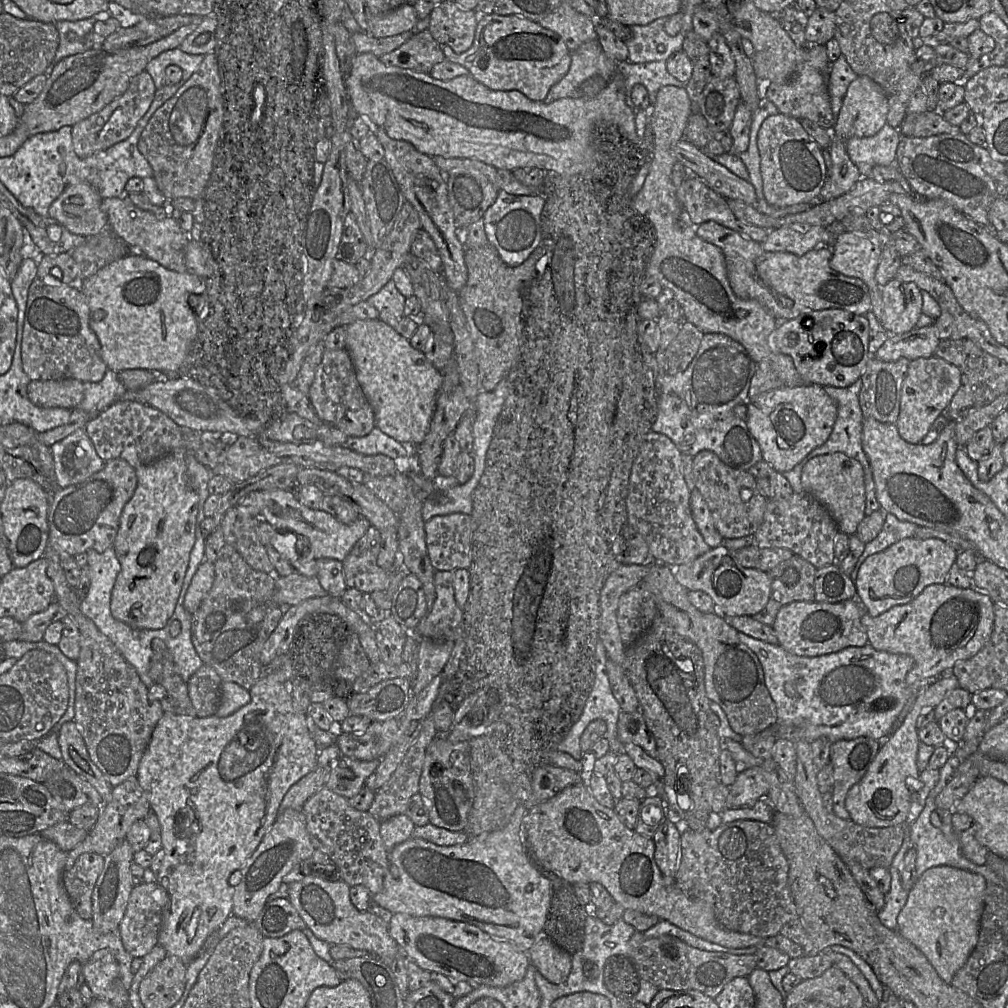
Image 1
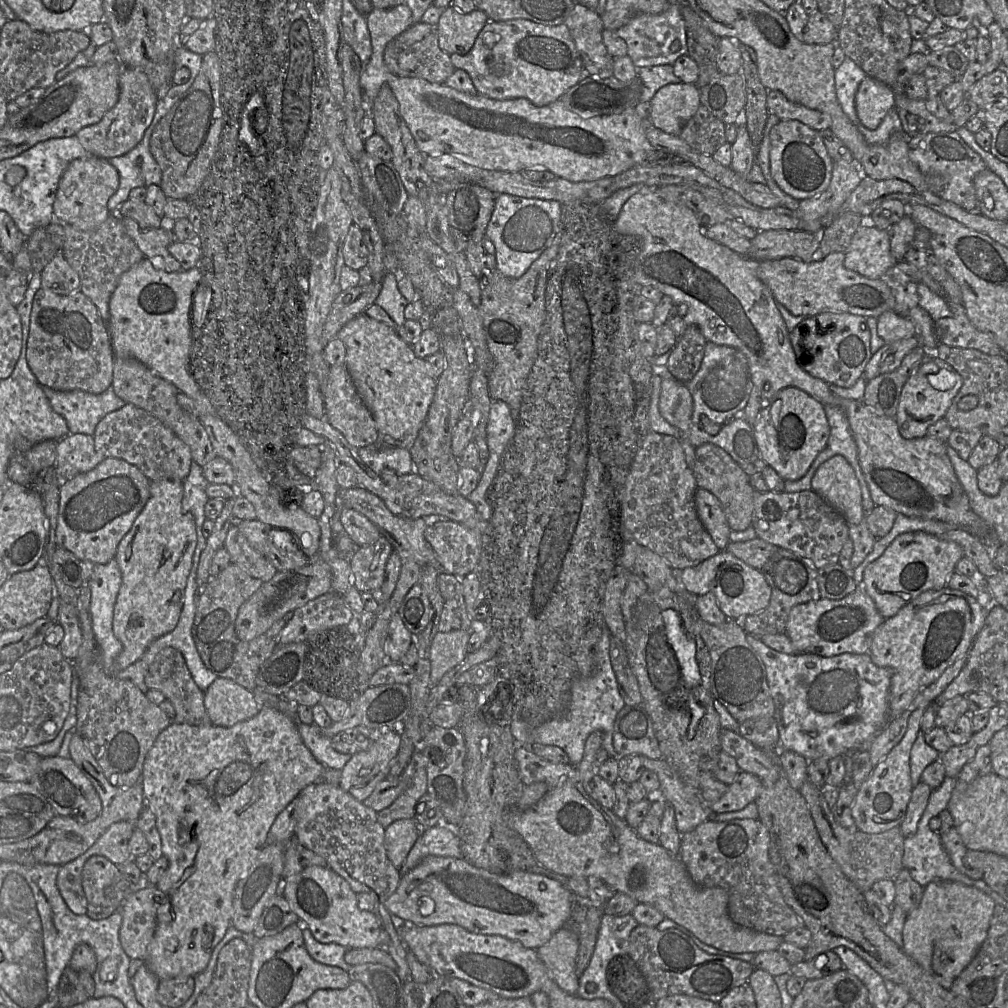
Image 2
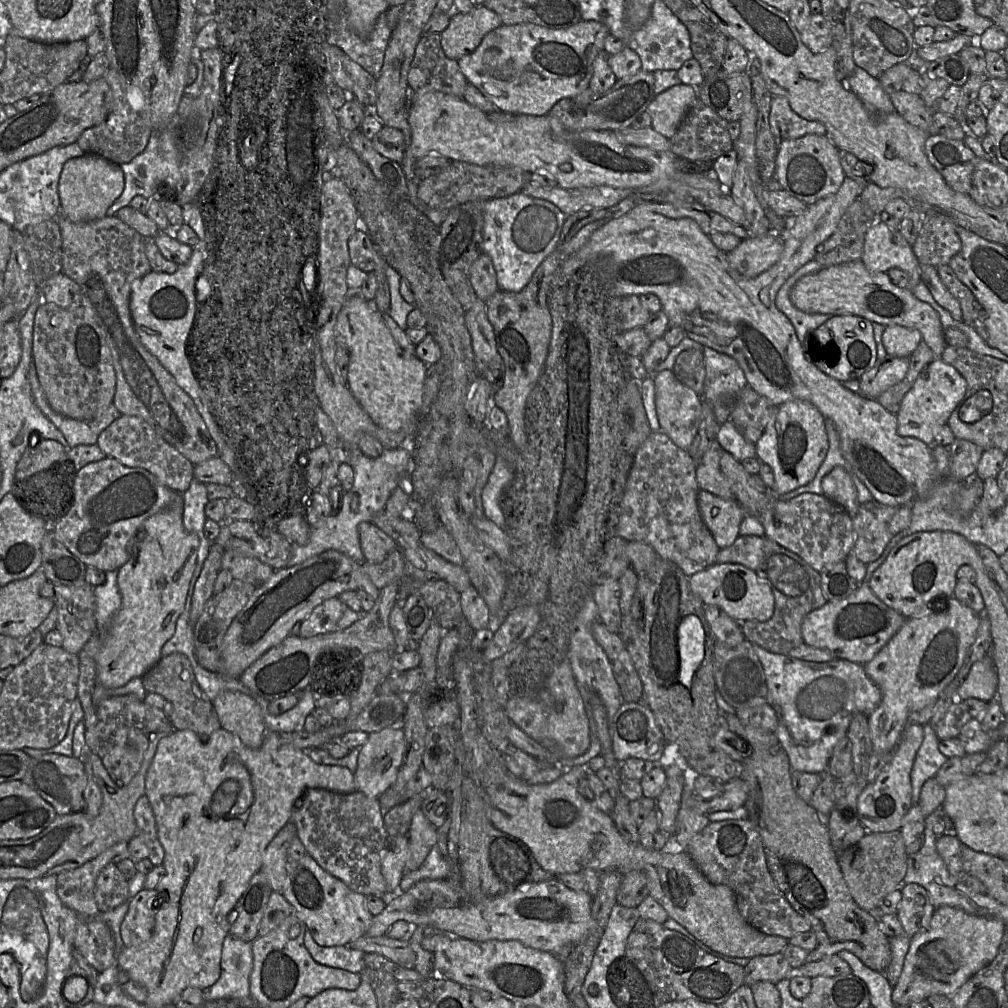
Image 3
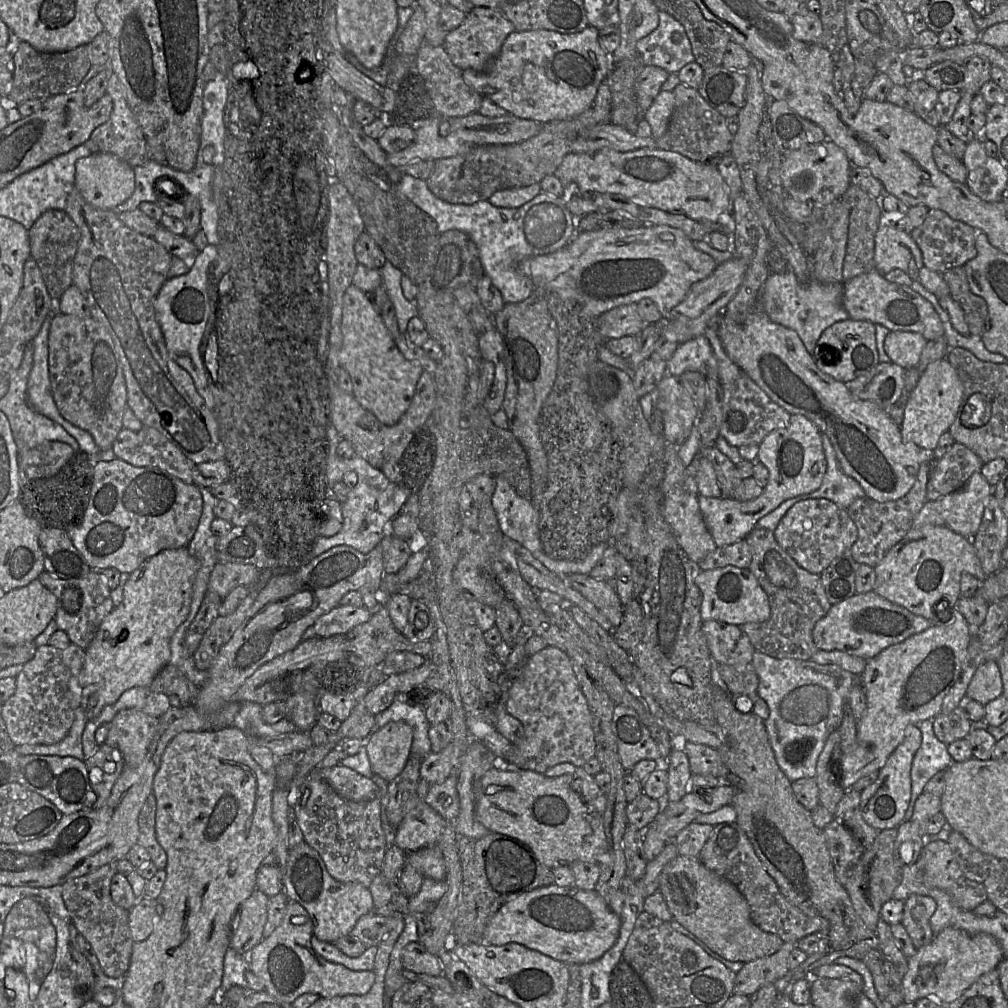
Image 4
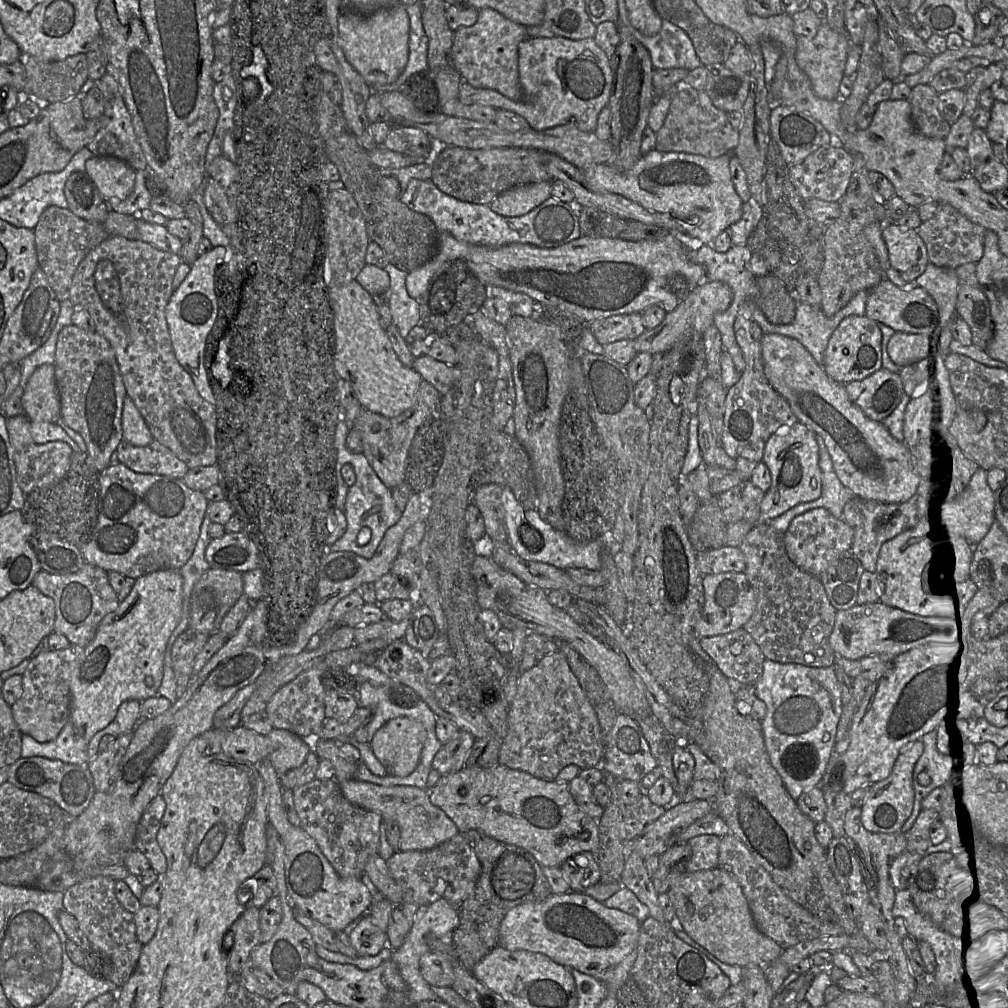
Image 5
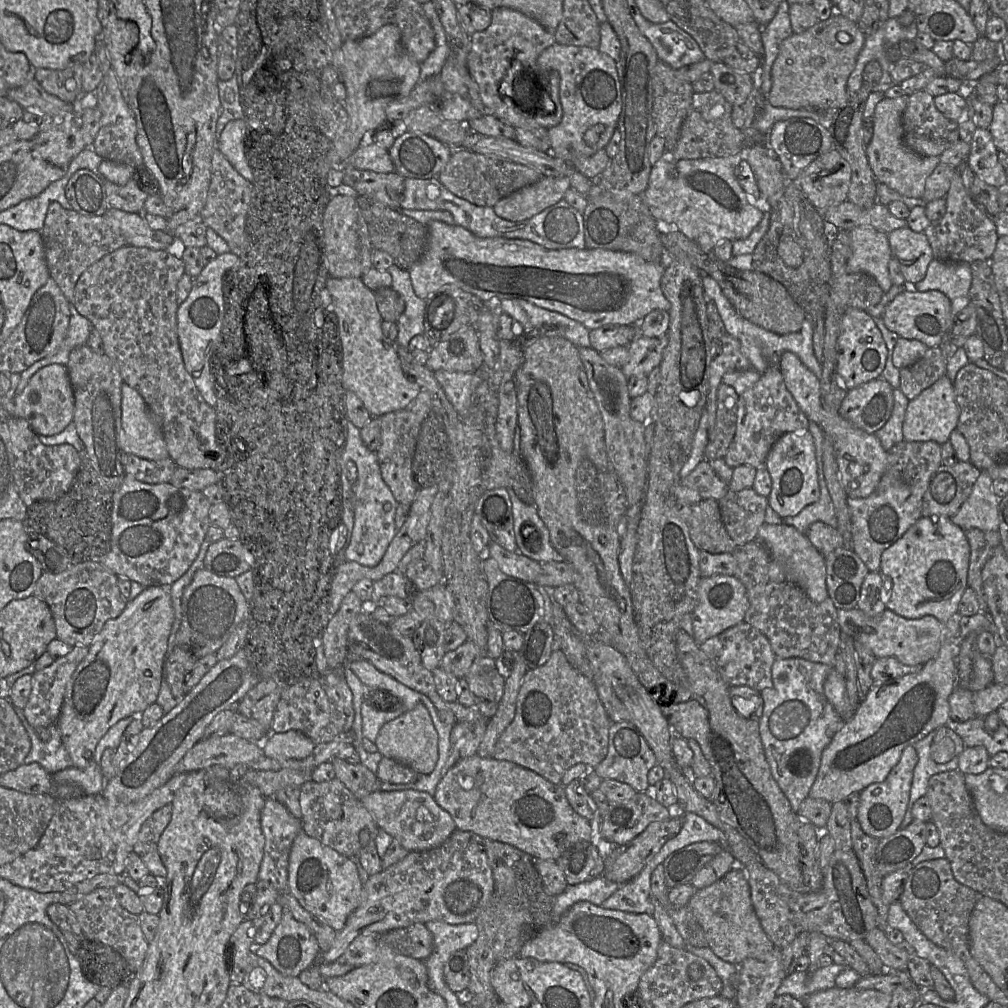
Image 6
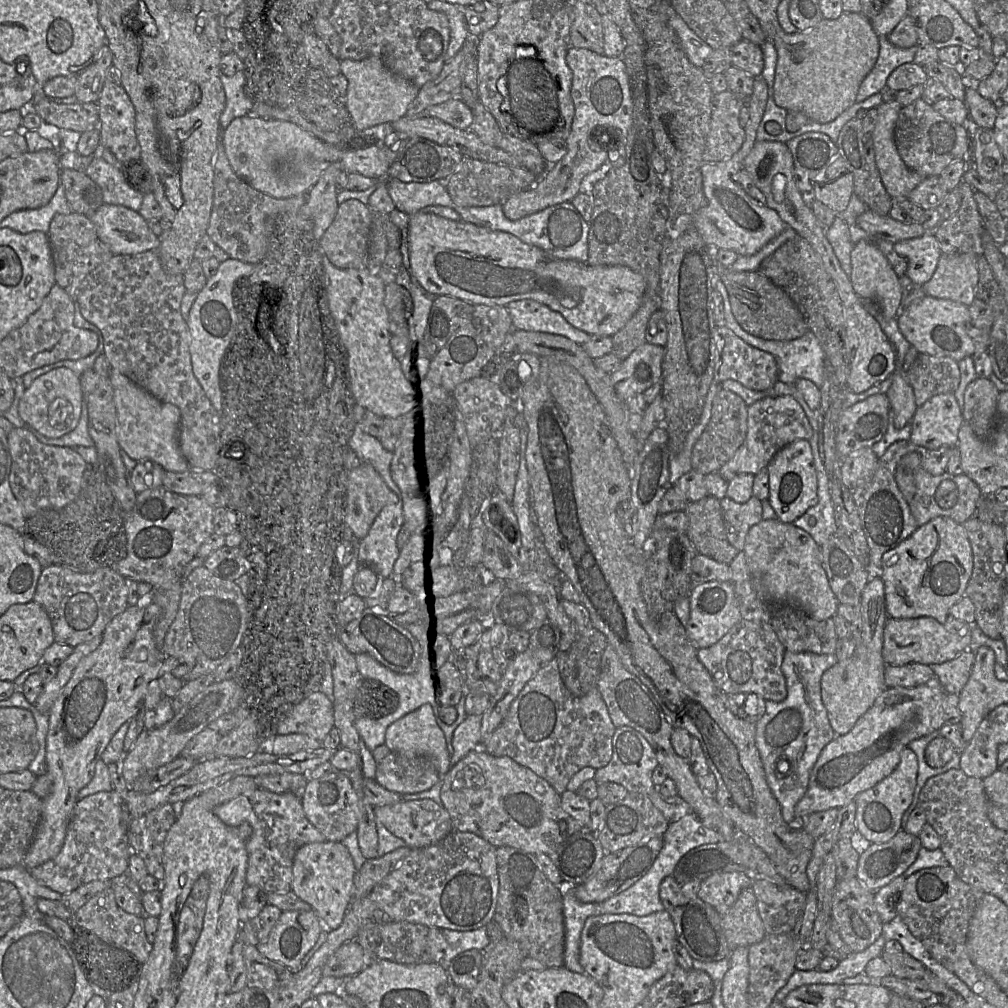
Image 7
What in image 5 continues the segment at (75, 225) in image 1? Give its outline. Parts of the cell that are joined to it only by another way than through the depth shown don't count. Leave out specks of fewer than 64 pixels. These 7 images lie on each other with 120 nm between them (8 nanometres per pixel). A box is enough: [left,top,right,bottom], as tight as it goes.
[85,156,136,201]

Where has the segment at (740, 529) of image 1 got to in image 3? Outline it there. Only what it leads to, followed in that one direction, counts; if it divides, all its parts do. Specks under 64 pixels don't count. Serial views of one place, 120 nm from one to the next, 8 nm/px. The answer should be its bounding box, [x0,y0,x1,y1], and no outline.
[696,440,735,500]

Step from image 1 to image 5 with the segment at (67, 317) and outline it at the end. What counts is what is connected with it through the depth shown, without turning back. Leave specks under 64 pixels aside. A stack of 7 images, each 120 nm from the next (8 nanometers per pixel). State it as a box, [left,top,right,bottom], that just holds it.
[54,324,127,472]

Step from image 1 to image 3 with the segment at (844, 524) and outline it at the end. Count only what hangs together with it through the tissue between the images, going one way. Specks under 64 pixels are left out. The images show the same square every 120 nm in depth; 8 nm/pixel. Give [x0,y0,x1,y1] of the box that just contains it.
[821,467,860,518]

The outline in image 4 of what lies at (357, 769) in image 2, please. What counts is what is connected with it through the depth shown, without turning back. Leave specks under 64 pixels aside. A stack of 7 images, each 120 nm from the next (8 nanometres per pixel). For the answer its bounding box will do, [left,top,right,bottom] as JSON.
[364,721,413,783]

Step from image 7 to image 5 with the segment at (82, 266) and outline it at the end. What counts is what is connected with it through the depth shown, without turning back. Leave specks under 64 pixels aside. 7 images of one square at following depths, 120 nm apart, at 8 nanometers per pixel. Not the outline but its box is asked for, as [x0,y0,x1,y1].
[33,207,138,302]

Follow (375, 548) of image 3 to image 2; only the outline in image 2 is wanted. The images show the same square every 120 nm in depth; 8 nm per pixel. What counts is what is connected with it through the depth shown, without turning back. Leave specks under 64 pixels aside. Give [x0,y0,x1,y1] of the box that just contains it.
[340,506,382,547]

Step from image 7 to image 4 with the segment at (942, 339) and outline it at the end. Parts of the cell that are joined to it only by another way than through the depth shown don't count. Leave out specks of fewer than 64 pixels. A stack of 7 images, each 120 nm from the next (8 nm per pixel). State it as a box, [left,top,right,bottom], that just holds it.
[843,270,944,341]

